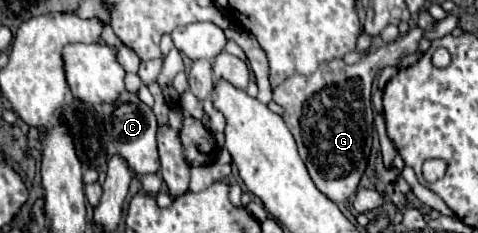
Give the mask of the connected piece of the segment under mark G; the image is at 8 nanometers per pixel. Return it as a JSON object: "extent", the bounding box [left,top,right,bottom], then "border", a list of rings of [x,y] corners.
{"extent":[273,28,423,204],"border":[[[413,28],[409,30],[405,36],[397,38],[391,44],[383,44],[381,48],[373,50],[371,54],[367,54],[365,58],[361,58],[357,64],[345,64],[343,60],[331,60],[331,62],[323,62],[313,74],[303,76],[303,74],[295,74],[287,80],[283,80],[275,90],[273,90],[273,100],[285,108],[285,124],[291,130],[297,146],[299,146],[299,154],[309,170],[311,180],[315,182],[315,186],[333,202],[343,204],[357,188],[365,168],[367,168],[367,160],[369,160],[369,152],[371,152],[371,134],[373,134],[373,110],[371,110],[371,82],[375,78],[375,74],[383,68],[383,66],[397,66],[401,58],[413,54],[417,50],[417,42],[421,40],[423,30],[421,28]]]}

